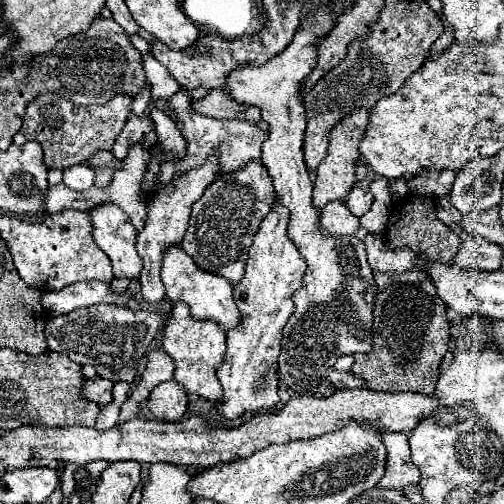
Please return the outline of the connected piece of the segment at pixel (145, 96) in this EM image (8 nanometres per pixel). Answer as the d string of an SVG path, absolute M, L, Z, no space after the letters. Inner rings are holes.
M146 87L146 89L142 89L136 97L134 97L134 103L132 103L132 111L134 113L138 113L138 115L142 115L146 109L148 109L148 103L150 103L150 89Z

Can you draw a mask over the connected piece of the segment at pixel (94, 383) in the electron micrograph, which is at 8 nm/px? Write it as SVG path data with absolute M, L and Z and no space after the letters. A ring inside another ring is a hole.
M102 377L96 379L86 379L86 387L84 387L84 397L96 401L98 405L106 405L108 401L112 401L112 387L114 383Z

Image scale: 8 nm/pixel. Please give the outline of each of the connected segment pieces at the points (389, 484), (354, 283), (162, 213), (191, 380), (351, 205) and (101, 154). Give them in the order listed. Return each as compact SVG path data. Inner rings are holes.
M404 433L382 435L388 451L386 473L380 479L380 487L404 491L408 485L420 485L420 469L410 459L408 437Z
M324 5L318 15L308 15L296 31L294 41L282 53L260 67L236 67L228 73L224 85L236 103L260 107L262 119L270 123L270 141L262 147L264 163L274 181L278 199L290 209L288 237L296 243L300 255L308 263L304 285L294 295L296 309L282 331L282 351L278 357L280 375L296 393L302 393L304 389L332 389L328 383L328 369L336 363L336 357L372 349L372 303L376 287L372 269L366 261L364 243L356 237L324 237L318 231L320 211L312 207L312 181L302 149L306 115L298 91L302 79L316 65L314 43L334 27L328 13L330 9Z
M216 155L212 159L208 159L202 167L196 167L180 177L174 177L170 185L166 185L162 191L156 193L156 197L148 203L148 221L144 231L138 233L136 237L136 251L144 261L144 269L140 275L140 293L142 299L148 303L162 303L166 299L166 291L164 291L164 283L160 279L160 267L162 267L162 259L164 259L164 251L170 245L180 245L182 237L188 229L188 217L190 217L190 207L200 199L200 195L204 193L204 189L216 179L218 173L218 161Z
M174 303L170 319L164 327L162 349L174 359L174 379L186 389L186 393L196 393L212 403L220 403L222 387L216 377L216 371L224 361L226 351L226 335L224 331L220 331L220 325L216 325L214 321L196 321L192 319L186 303Z
M354 187L354 189L348 193L348 199L346 199L348 209L350 209L356 217L362 217L364 211L370 211L372 203L374 203L374 195L370 193L370 189L362 189L362 187Z
M98 151L98 155L88 161L88 165L92 165L92 169L96 171L96 187L108 187L114 171L120 169L122 163L124 161L118 161L110 151Z

